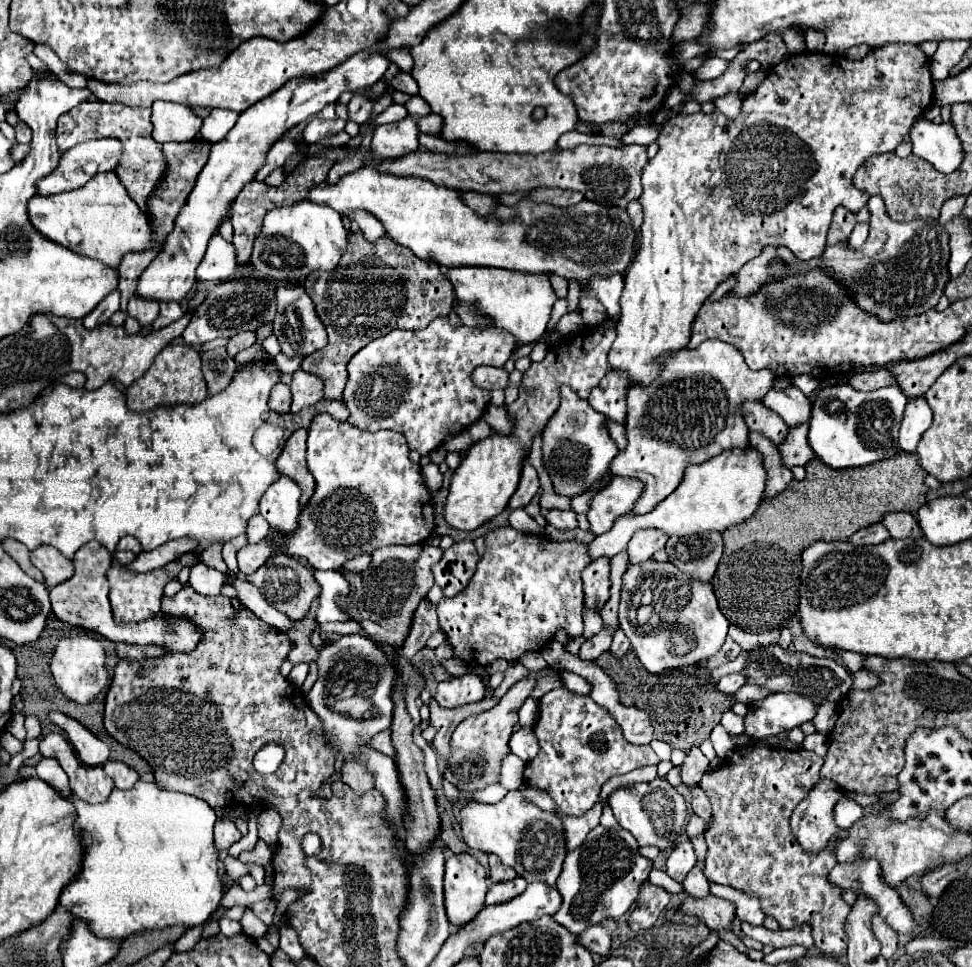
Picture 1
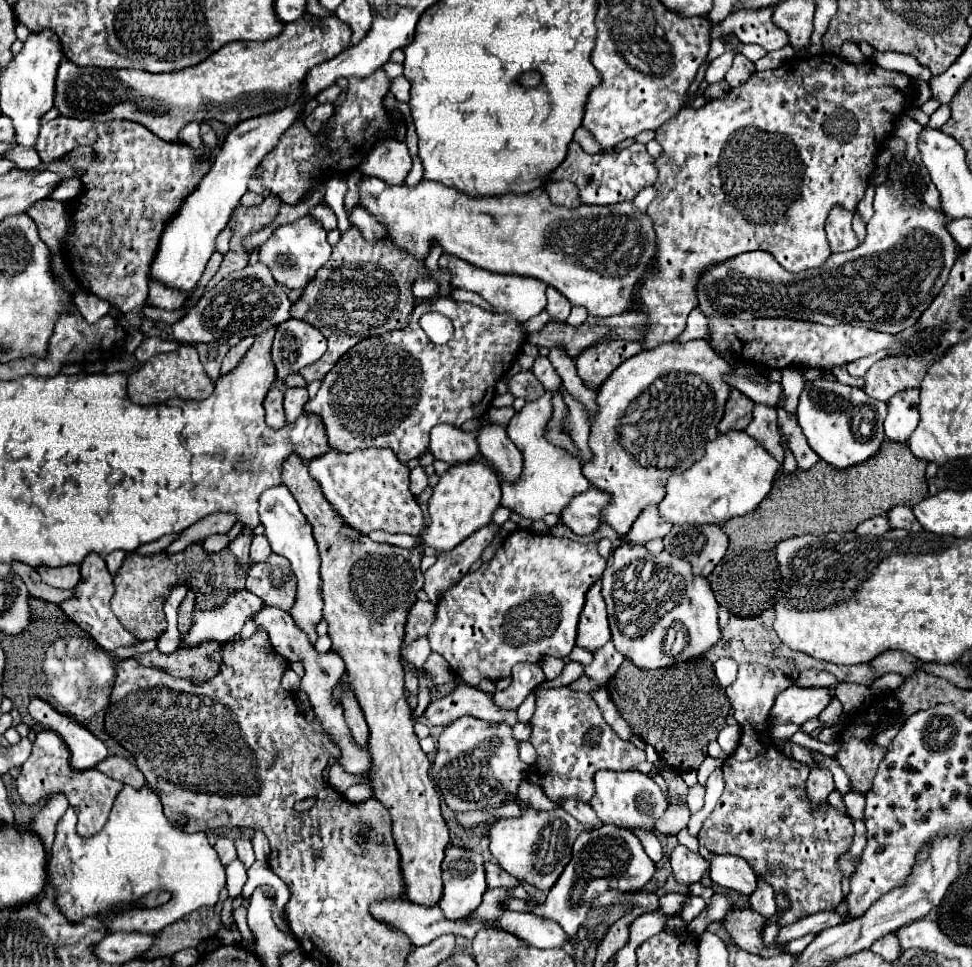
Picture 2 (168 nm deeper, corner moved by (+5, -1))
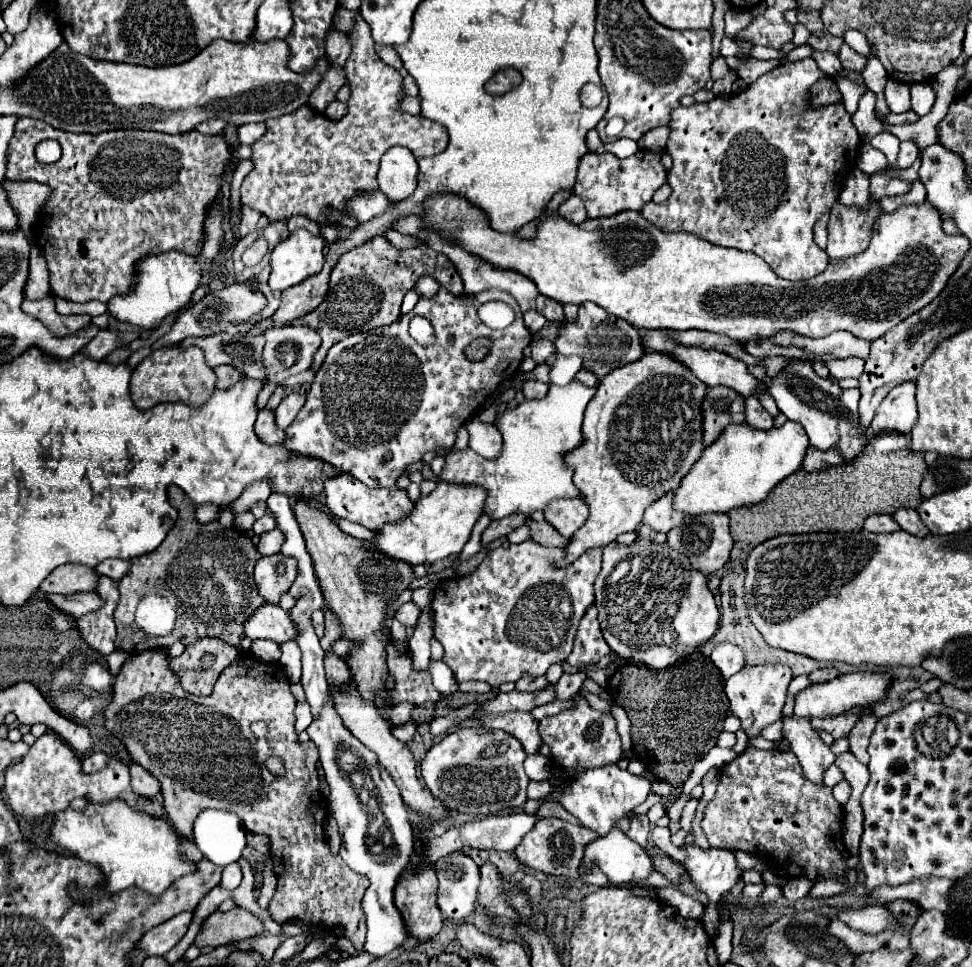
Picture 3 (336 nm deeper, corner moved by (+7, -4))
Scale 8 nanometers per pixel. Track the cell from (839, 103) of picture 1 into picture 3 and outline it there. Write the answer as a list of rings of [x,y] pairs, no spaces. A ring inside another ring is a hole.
[[[805,58],[805,60],[799,60],[799,62],[787,62],[787,64],[779,64],[777,68],[773,68],[771,72],[759,76],[745,92],[741,94],[727,94],[727,96],[715,96],[711,102],[695,102],[691,106],[679,106],[671,112],[671,136],[667,140],[667,154],[673,158],[673,168],[669,170],[667,174],[667,182],[671,184],[673,188],[673,196],[669,200],[665,200],[663,204],[655,204],[655,202],[649,202],[645,208],[643,208],[643,216],[653,224],[657,226],[659,230],[665,230],[665,232],[689,232],[689,234],[695,234],[695,236],[701,236],[705,240],[709,240],[711,244],[717,244],[717,246],[725,246],[725,248],[745,248],[745,252],[753,252],[757,256],[761,256],[769,266],[771,270],[785,278],[785,280],[791,280],[791,282],[799,282],[799,280],[809,280],[817,274],[821,274],[827,264],[829,264],[829,256],[825,254],[825,250],[821,250],[815,242],[813,242],[813,226],[815,222],[837,202],[839,198],[839,192],[841,192],[841,184],[847,176],[847,170],[849,166],[853,168],[855,166],[855,160],[857,160],[857,148],[859,148],[859,134],[855,130],[855,126],[851,124],[851,116],[845,112],[845,106],[839,102],[839,104],[831,104],[831,106],[823,106],[823,108],[817,108],[817,110],[811,110],[809,108],[809,88],[819,80],[823,78],[825,72],[819,70],[819,66],[815,64],[813,58]]]

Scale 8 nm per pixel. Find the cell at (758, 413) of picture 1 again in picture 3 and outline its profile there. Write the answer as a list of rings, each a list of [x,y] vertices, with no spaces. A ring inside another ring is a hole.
[[[715,386],[707,388],[705,400],[701,404],[703,412],[703,446],[707,448],[717,440],[717,436],[723,432],[727,424],[743,424],[745,414],[739,410],[737,394],[731,388]]]

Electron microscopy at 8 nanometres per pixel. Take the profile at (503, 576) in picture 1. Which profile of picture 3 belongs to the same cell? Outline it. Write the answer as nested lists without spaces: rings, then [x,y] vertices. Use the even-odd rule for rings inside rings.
[[[525,540],[521,544],[511,544],[509,548],[499,546],[499,548],[489,550],[489,554],[479,564],[479,568],[473,574],[469,574],[469,576],[453,576],[449,580],[439,580],[435,584],[435,588],[433,588],[433,602],[431,602],[433,620],[435,620],[433,634],[441,642],[443,650],[445,650],[441,660],[451,668],[451,672],[453,672],[453,676],[455,676],[457,682],[483,680],[483,682],[489,682],[493,688],[497,688],[503,682],[517,682],[525,674],[531,676],[531,678],[543,676],[551,664],[563,662],[571,654],[575,632],[579,628],[579,620],[583,618],[583,614],[587,612],[587,608],[593,604],[593,582],[595,582],[595,576],[599,574],[599,568],[601,568],[601,548],[591,548],[591,550],[583,552],[583,556],[579,560],[575,560],[575,564],[571,564],[567,568],[555,568],[553,566],[553,562],[559,560],[559,556],[563,556],[563,548],[543,548],[541,544],[537,544],[533,540]]]

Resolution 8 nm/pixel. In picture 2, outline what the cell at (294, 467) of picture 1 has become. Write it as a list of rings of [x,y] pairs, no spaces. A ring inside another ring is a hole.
[[[291,453],[285,463],[283,463],[283,485],[289,487],[289,491],[293,493],[293,497],[297,499],[299,507],[301,507],[301,513],[307,517],[309,525],[313,527],[313,537],[317,541],[317,547],[319,547],[319,557],[321,557],[321,581],[323,581],[323,619],[329,623],[329,637],[333,641],[333,649],[337,653],[341,653],[343,661],[345,661],[345,671],[349,673],[349,677],[353,677],[353,689],[357,689],[355,697],[363,709],[363,715],[365,715],[365,721],[369,725],[369,753],[371,753],[371,761],[373,761],[373,771],[375,771],[375,777],[371,779],[373,783],[373,789],[375,789],[375,797],[389,809],[391,813],[391,819],[393,819],[393,839],[395,839],[395,845],[401,853],[401,871],[403,871],[403,879],[405,879],[405,895],[409,901],[413,903],[419,903],[419,905],[435,905],[439,899],[441,899],[441,861],[443,861],[443,855],[445,855],[445,847],[449,843],[449,829],[447,829],[447,823],[445,819],[441,817],[441,801],[439,801],[439,793],[433,785],[433,779],[429,777],[429,759],[427,755],[421,751],[419,747],[419,739],[413,731],[413,717],[411,717],[411,707],[407,705],[407,695],[405,695],[405,683],[403,683],[403,659],[401,659],[401,647],[403,647],[403,637],[405,637],[405,623],[407,623],[407,613],[409,609],[413,607],[413,603],[417,601],[417,591],[423,589],[423,571],[421,571],[421,551],[419,549],[401,549],[401,547],[393,547],[393,545],[381,545],[381,543],[373,543],[369,537],[361,537],[357,531],[349,529],[341,517],[337,517],[337,513],[333,513],[331,505],[325,501],[317,481],[309,475],[309,471],[305,469],[305,463],[301,461],[301,457],[297,453]]]

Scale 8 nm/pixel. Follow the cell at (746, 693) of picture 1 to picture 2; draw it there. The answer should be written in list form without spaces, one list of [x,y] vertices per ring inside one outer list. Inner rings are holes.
[[[757,663],[739,665],[739,675],[727,689],[735,719],[743,727],[743,739],[733,755],[723,763],[725,791],[717,807],[703,823],[697,835],[699,845],[711,853],[729,853],[743,857],[757,877],[767,879],[775,893],[783,893],[789,907],[779,911],[777,925],[791,925],[799,917],[817,911],[835,911],[843,901],[841,873],[837,873],[837,853],[853,839],[853,821],[843,823],[843,817],[833,809],[833,817],[813,813],[805,805],[805,781],[811,765],[785,757],[769,739],[767,715],[779,691],[791,681],[779,669],[769,669]]]

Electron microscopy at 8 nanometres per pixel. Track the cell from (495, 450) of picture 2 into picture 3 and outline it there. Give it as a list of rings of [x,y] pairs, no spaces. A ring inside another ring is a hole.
[[[473,416],[471,420],[467,420],[465,428],[469,432],[469,448],[473,448],[483,458],[499,456],[503,440],[493,424],[485,424],[477,416]]]

